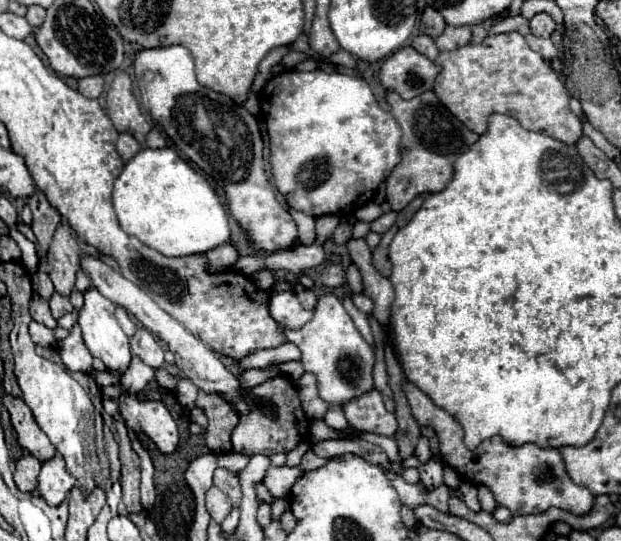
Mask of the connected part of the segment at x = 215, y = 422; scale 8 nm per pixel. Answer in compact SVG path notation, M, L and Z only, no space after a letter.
M202 391L198 393L196 405L202 407L208 417L208 429L206 429L208 449L218 455L230 453L232 451L230 433L238 425L238 413L234 413L234 409L230 409L230 405L222 401L222 397L214 397Z

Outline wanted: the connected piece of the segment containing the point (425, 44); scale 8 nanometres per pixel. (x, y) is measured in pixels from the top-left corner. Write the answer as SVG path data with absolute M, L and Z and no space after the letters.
M418 35L418 37L414 37L414 39L412 39L412 47L414 47L418 53L426 55L428 59L434 59L434 57L438 55L438 47L436 47L434 39L430 39L428 35Z

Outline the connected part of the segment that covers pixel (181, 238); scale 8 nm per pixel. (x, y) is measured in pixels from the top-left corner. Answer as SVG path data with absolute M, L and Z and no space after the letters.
M170 147L140 149L116 179L112 201L122 229L166 257L206 253L230 239L218 193Z

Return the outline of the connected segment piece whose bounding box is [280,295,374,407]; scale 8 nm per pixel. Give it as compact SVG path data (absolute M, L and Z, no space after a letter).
M334 295L320 297L312 321L302 329L290 331L280 327L284 337L296 343L302 351L302 365L308 373L314 373L318 379L318 395L328 405L346 405L346 401L356 399L362 393L372 389L372 367L374 367L374 349L364 341L360 331L354 327L350 315L344 311L342 301Z

